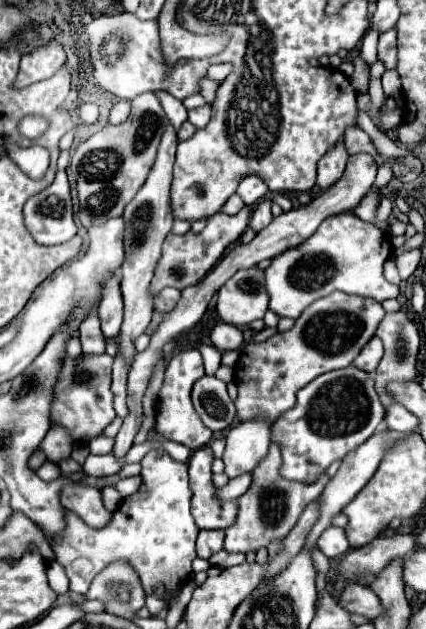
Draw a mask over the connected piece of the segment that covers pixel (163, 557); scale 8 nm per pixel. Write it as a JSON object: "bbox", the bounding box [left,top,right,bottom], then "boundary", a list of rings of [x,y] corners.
{"bbox":[51,450,199,604],"boundary":[[[151,450],[141,460],[141,466],[141,488],[123,500],[103,530],[93,530],[81,518],[73,516],[73,512],[67,512],[67,532],[55,536],[51,548],[67,572],[69,590],[85,594],[103,568],[125,560],[141,578],[145,594],[163,598],[169,604],[177,598],[179,584],[191,574],[199,528],[189,512],[191,490],[187,486],[187,464],[173,460],[165,450]]]}

